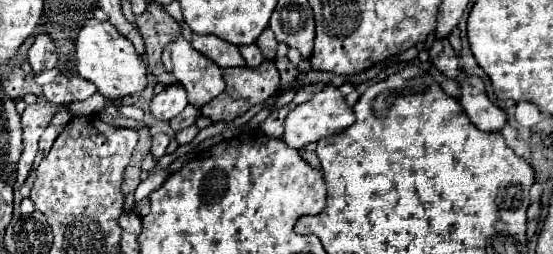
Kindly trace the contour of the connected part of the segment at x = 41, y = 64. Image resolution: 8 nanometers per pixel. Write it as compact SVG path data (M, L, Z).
M37 34L33 40L33 46L29 48L27 60L35 74L43 70L51 70L57 66L57 48L49 34Z

